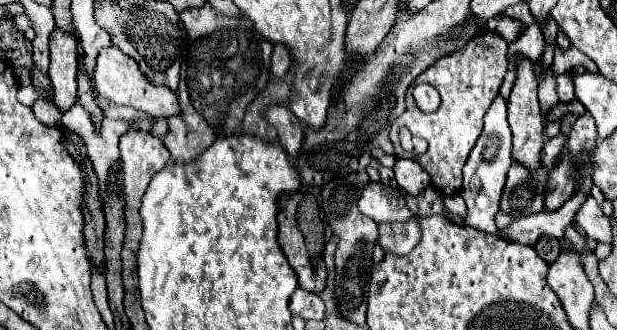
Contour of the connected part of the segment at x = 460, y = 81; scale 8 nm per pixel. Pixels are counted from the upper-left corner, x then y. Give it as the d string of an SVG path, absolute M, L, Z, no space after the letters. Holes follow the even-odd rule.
M483 31L479 35L479 39L469 41L463 51L441 57L427 71L423 71L419 75L419 79L415 79L415 85L429 83L439 91L441 107L435 113L423 113L415 105L413 91L407 91L407 99L405 99L407 109L391 125L391 141L395 145L395 155L415 159L429 173L431 185L441 195L457 195L461 191L463 163L467 161L467 155L471 153L471 147L475 145L477 137L481 135L483 117L487 113L487 107L493 103L495 95L499 93L499 87L501 87L505 71L507 71L505 55L507 55L505 39L491 31ZM401 125L405 125L413 135L429 141L429 149L423 155L403 151L403 147L399 143L399 127Z

